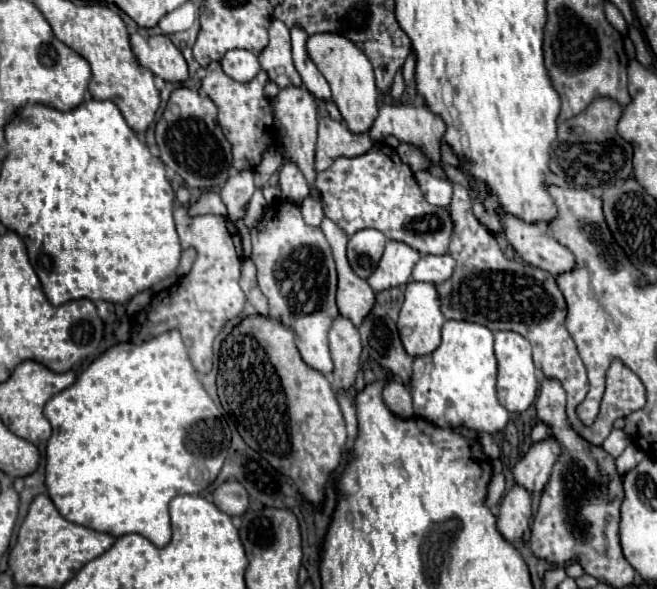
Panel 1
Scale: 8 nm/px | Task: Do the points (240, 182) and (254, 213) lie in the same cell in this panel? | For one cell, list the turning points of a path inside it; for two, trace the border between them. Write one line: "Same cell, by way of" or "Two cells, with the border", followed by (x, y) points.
Two cells, with the border (243, 219), (247, 214), (247, 209), (249, 208), (251, 197), (253, 196), (253, 193), (258, 189)

